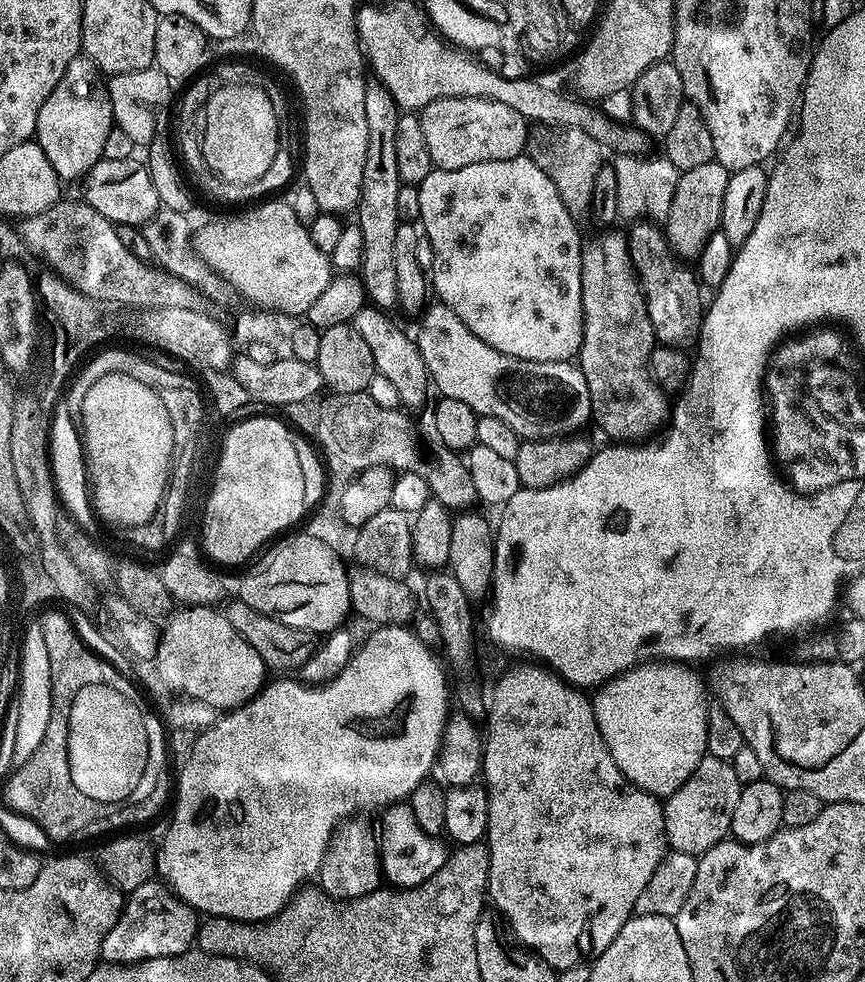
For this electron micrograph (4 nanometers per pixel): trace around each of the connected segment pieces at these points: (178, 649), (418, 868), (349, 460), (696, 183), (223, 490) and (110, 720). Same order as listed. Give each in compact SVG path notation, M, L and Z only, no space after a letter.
M184 606L181 612L173 618L162 632L162 639L158 649L160 660L160 676L166 683L178 688L185 697L201 700L218 710L239 708L241 704L254 701L261 694L266 683L266 669L258 650L230 626L227 615L212 606Z
M397 802L389 805L383 812L380 832L378 828L378 851L382 876L389 885L398 888L418 886L423 880L428 880L438 870L442 870L449 854L449 849L444 848L445 841L439 835L424 832L422 826L418 826L407 803Z
M367 391L342 392L329 397L324 404L324 420L316 424L315 439L326 457L327 471L333 477L352 478L370 466L387 464L399 473L413 472L426 478L432 499L453 513L459 514L477 507L474 482L461 453L443 446L437 447L437 452L431 452L428 448L420 449L411 422L403 416L405 413L400 408L378 406L378 402L374 402Z
M713 158L694 170L680 173L680 181L674 190L674 202L670 202L670 214L666 221L668 247L677 257L695 261L708 239L720 227L722 198L726 198L726 182L730 173Z
M272 416L244 420L234 425L225 436L223 433L222 441L227 452L224 453L219 488L212 497L211 511L208 513L206 556L209 561L217 560L223 566L232 563L243 565L267 540L274 539L279 532L286 531L306 515L302 498L302 469L298 466L298 453L294 450L292 438L293 433L288 432L287 426Z
M95 683L79 690L72 703L72 709L70 710L70 734L68 735L68 761L70 762L70 778L74 782L74 786L78 786L78 790L82 790L82 794L86 794L86 798L94 798L98 804L115 806L119 800L121 800L121 802L127 801L131 791L134 790L134 786L137 786L138 782L141 781L142 772L146 767L146 760L147 742L145 727L142 726L141 705L135 700L125 698L122 694L118 694L117 691L105 684Z

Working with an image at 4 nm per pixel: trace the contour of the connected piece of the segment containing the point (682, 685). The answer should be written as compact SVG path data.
M641 662L628 669L627 672L621 672L619 676L612 677L608 683L599 685L598 691L595 693L597 696L594 696L592 700L592 709L598 722L598 730L618 766L618 770L622 770L622 774L628 779L629 784L633 784L636 788L641 788L643 792L648 792L651 796L657 798L667 798L670 794L674 794L674 790L678 790L678 786L682 786L682 782L686 782L686 778L690 778L690 774L694 774L698 762L702 762L702 758L708 751L706 746L706 722L708 721L710 696L706 691L706 684L701 673L699 676L698 673L691 672L688 668L691 667L684 662Z

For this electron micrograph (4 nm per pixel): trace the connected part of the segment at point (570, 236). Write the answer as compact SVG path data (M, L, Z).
M526 154L506 158L505 160L491 160L490 162L474 162L474 166L462 166L462 170L441 170L433 167L426 178L418 185L420 193L418 202L422 206L419 223L422 232L434 246L434 262L430 269L430 288L435 299L445 304L462 322L466 322L468 329L476 335L486 346L494 346L502 354L510 354L519 360L533 360L534 362L569 362L575 361L580 354L582 338L584 337L584 311L582 310L582 240L576 229L577 221L566 210L562 198L554 190L554 182L534 166L534 162Z

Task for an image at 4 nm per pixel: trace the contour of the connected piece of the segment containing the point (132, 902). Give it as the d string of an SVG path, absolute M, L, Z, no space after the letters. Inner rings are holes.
M159 879L147 880L127 893L118 922L102 940L100 959L106 964L136 964L140 960L170 958L189 951L196 943L198 913Z

